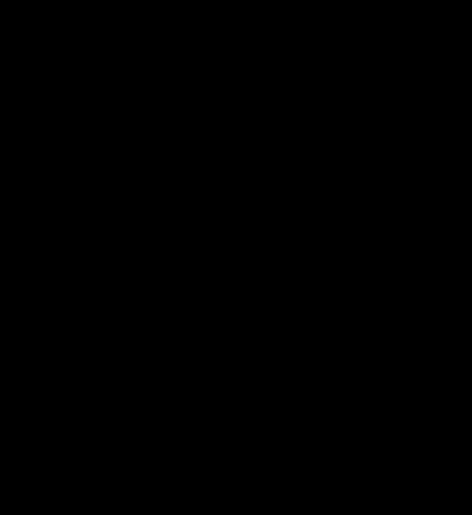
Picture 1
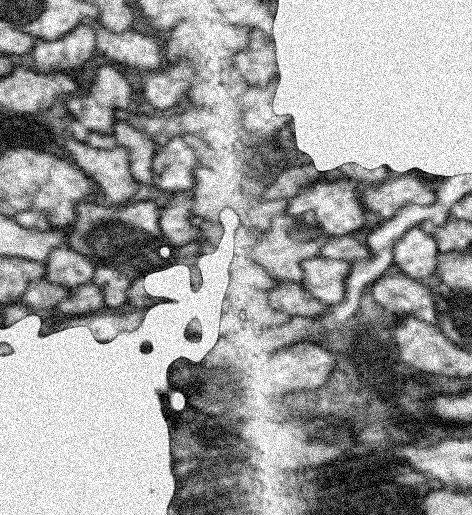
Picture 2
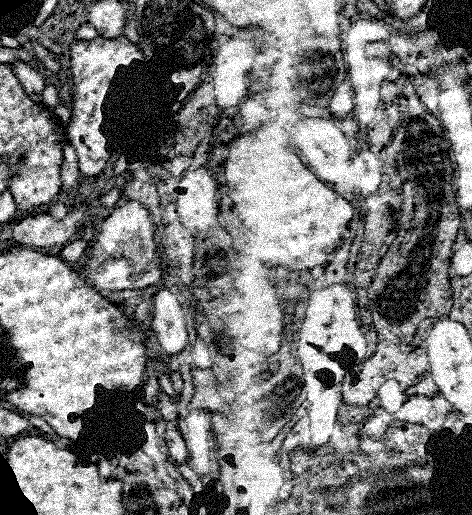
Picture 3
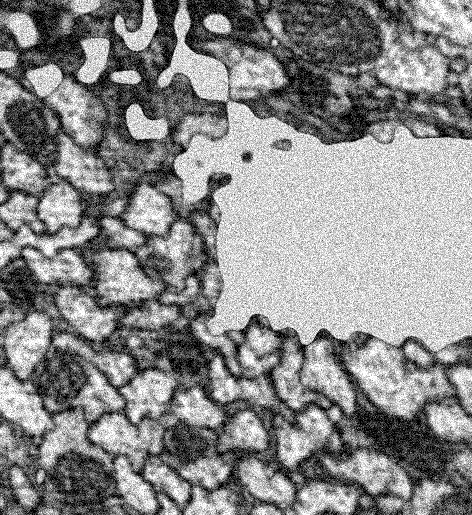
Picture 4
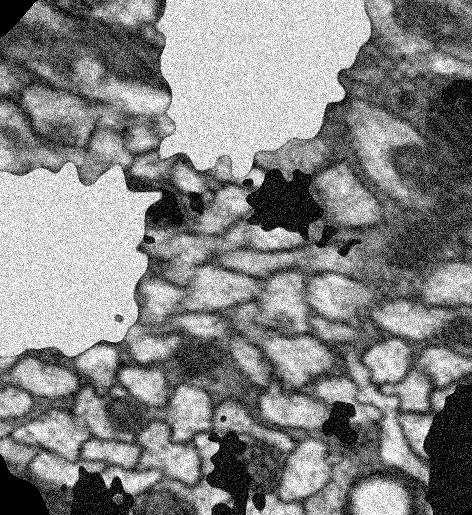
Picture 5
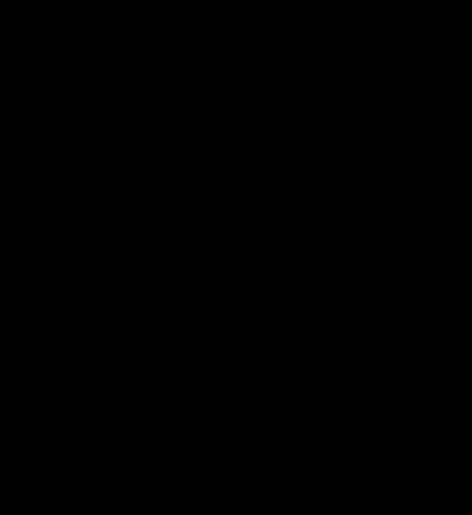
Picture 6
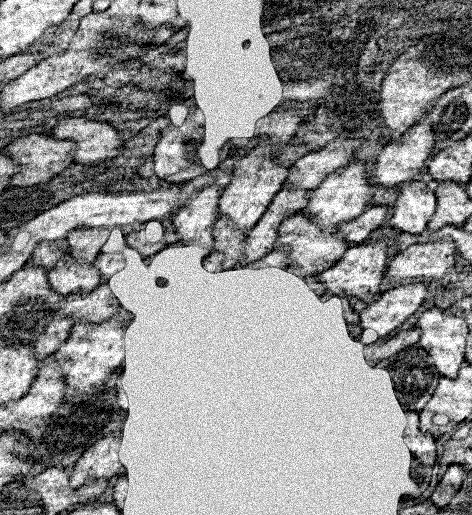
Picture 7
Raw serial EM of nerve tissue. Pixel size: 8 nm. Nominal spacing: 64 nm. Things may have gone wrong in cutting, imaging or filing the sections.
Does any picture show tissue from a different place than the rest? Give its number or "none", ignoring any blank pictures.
3

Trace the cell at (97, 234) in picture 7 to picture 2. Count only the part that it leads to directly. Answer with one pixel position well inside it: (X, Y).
(83, 298)

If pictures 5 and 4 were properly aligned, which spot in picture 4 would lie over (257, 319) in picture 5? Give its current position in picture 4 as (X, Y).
(174, 281)

